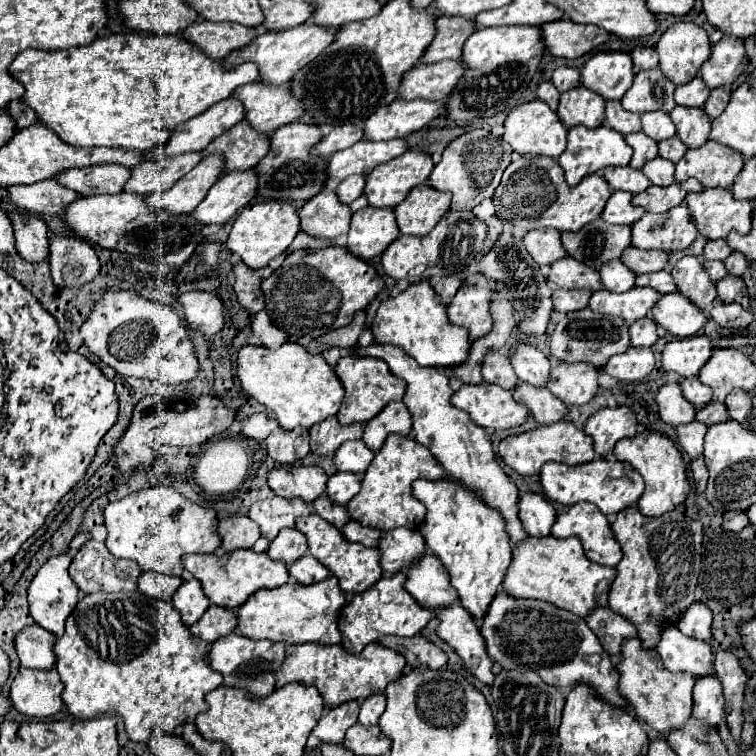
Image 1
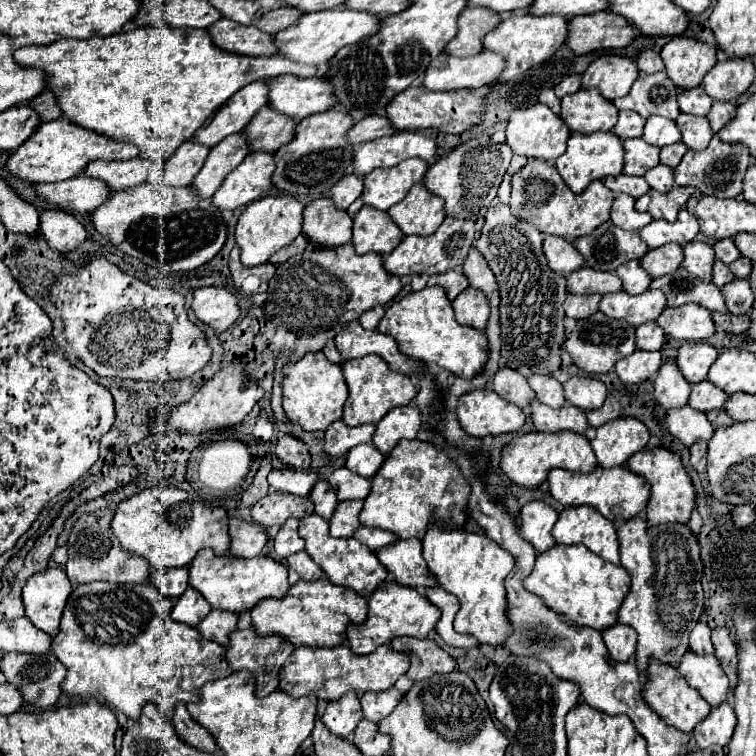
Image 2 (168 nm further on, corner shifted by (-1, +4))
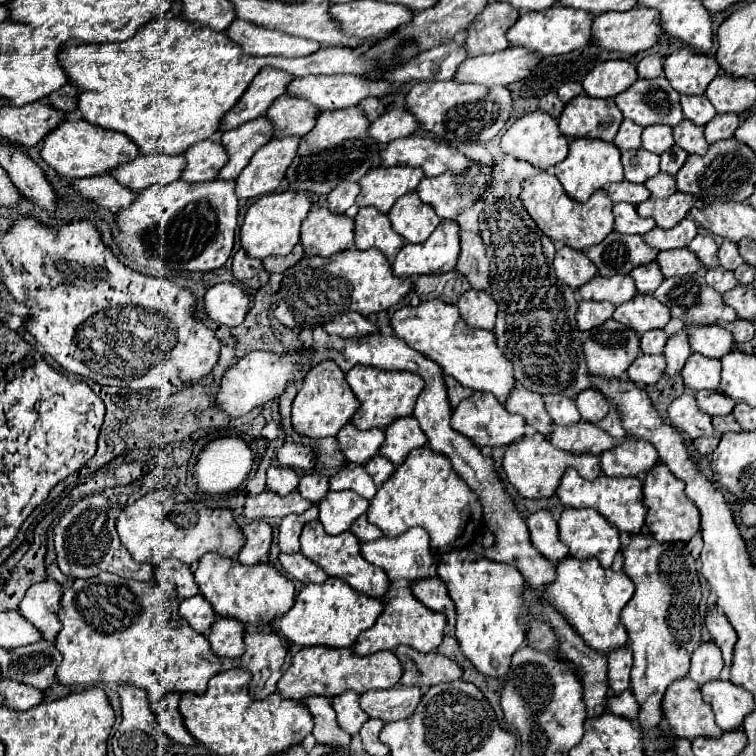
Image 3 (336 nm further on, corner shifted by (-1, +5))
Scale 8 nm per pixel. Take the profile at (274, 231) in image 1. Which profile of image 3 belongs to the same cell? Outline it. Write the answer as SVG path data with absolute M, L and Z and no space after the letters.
M283 191L283 193L269 193L259 197L245 213L239 233L241 247L247 251L249 257L257 257L257 259L265 259L269 255L289 255L299 241L299 229L309 213L309 207L311 201L307 199L305 193Z

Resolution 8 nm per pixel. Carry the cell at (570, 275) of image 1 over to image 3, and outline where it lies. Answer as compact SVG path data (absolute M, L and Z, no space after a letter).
M629 275L619 277L593 277L587 281L587 285L581 285L577 289L577 295L581 299L593 299L593 301L611 301L613 305L629 301L637 293L635 283Z

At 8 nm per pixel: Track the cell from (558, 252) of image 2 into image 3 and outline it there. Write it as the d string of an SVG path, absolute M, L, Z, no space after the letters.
M559 247L553 259L555 275L569 287L577 289L583 283L587 283L591 277L597 275L595 265L589 261L589 257L583 251Z

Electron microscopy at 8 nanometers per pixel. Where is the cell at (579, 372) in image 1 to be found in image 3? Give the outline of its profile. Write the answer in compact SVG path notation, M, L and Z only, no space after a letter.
M591 387L583 389L583 393L579 393L575 403L577 403L577 409L579 409L581 417L585 421L593 421L593 423L601 421L609 411L609 401L603 397L601 391L595 391Z

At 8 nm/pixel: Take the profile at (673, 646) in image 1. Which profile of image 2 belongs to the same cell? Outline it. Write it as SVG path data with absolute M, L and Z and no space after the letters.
M687 652L679 664L679 672L687 680L687 684L695 688L701 698L705 698L713 708L727 700L729 680L715 656L697 656L693 652Z

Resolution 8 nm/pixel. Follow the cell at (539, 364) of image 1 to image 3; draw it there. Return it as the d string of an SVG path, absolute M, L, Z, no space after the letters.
M547 395L543 399L545 399L545 407L547 407L547 413L551 415L553 423L569 425L569 423L577 423L581 419L573 399L569 399L569 397L555 397L555 395Z

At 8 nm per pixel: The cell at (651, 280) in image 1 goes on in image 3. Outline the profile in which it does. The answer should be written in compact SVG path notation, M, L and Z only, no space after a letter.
M699 271L695 275L669 277L659 285L659 289L653 295L655 295L655 299L659 299L661 303L665 303L671 309L673 317L679 317L683 323L689 323L689 325L711 325L717 321L735 321L737 319L737 313L723 303L721 295L705 283L705 271Z

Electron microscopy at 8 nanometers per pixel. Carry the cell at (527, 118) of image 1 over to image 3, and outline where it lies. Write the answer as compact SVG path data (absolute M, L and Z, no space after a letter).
M537 109L533 113L525 113L523 117L519 117L505 131L505 135L501 137L501 151L507 153L507 155L513 155L515 159L523 159L523 161L531 163L537 169L549 169L549 167L557 165L559 161L563 161L567 157L569 139L561 135L555 117L551 117L549 113Z

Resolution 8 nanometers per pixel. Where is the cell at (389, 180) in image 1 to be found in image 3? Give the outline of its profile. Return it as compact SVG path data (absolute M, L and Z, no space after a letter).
M373 167L359 181L361 193L357 195L357 205L371 205L385 213L401 195L415 191L423 175L423 169L417 167Z

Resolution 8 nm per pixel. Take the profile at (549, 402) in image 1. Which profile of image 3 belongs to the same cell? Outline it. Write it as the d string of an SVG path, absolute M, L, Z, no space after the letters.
M589 421L567 425L567 429L561 429L561 425L553 425L549 441L565 451L593 453L593 455L599 455L617 443L611 435L607 435L603 429L599 429L595 423Z

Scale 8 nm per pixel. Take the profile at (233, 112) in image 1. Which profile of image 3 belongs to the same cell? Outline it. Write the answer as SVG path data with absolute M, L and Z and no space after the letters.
M265 67L263 71L259 71L257 77L247 87L247 93L243 93L243 97L237 101L235 109L231 109L227 117L223 117L223 125L219 125L219 133L231 131L251 119L257 119L259 115L265 115L269 105L279 95L285 93L285 87L291 79L293 77L289 73L277 71L271 67Z

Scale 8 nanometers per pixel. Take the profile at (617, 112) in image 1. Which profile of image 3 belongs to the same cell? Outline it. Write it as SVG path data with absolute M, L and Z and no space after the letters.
M625 119L619 127L619 133L615 135L613 143L621 149L621 151L627 151L627 149L637 149L641 147L641 131L643 127L641 125L635 125L631 123L629 119Z

